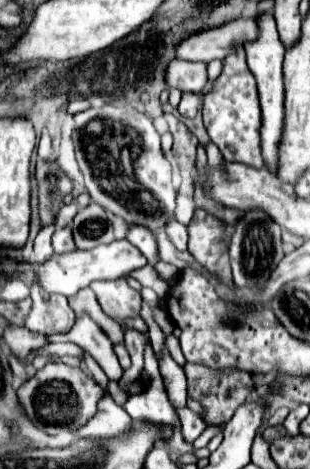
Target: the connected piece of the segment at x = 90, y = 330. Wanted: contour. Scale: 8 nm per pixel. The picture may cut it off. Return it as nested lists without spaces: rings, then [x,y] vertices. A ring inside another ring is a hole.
[[[83,316],[75,322],[75,326],[61,336],[51,336],[49,342],[75,342],[85,352],[89,352],[97,364],[103,368],[103,372],[109,376],[109,380],[119,380],[123,374],[123,368],[113,352],[113,344],[105,336],[105,332],[89,318]]]

